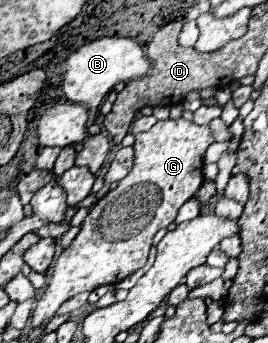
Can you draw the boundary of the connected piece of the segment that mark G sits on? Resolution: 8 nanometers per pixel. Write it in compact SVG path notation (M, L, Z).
M169 118L169 120L157 122L151 130L135 136L135 160L133 160L131 172L117 184L115 190L105 194L91 208L91 212L87 214L87 218L81 224L77 238L57 258L51 282L49 282L47 290L41 294L37 308L33 310L33 316L31 316L33 326L39 326L45 320L49 320L67 298L71 298L79 292L85 292L85 290L95 290L97 286L103 286L103 284L115 284L115 282L127 278L131 272L145 266L155 232L169 226L175 220L179 208L189 198L193 198L197 194L197 190L201 188L201 184L203 184L203 152L207 150L207 146L211 142L213 140L211 140L211 132L207 126L199 126L199 124L187 122L183 118L179 118L179 120Z

